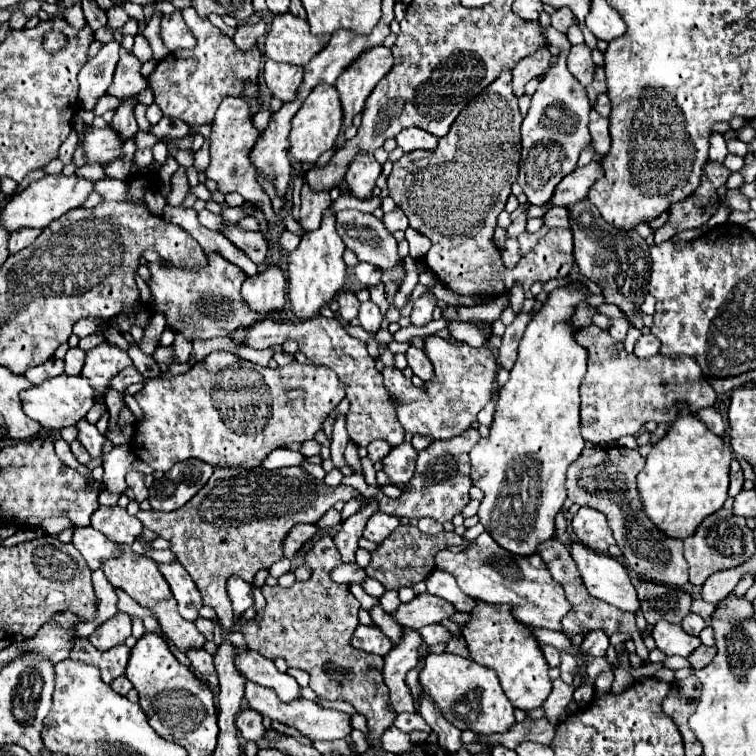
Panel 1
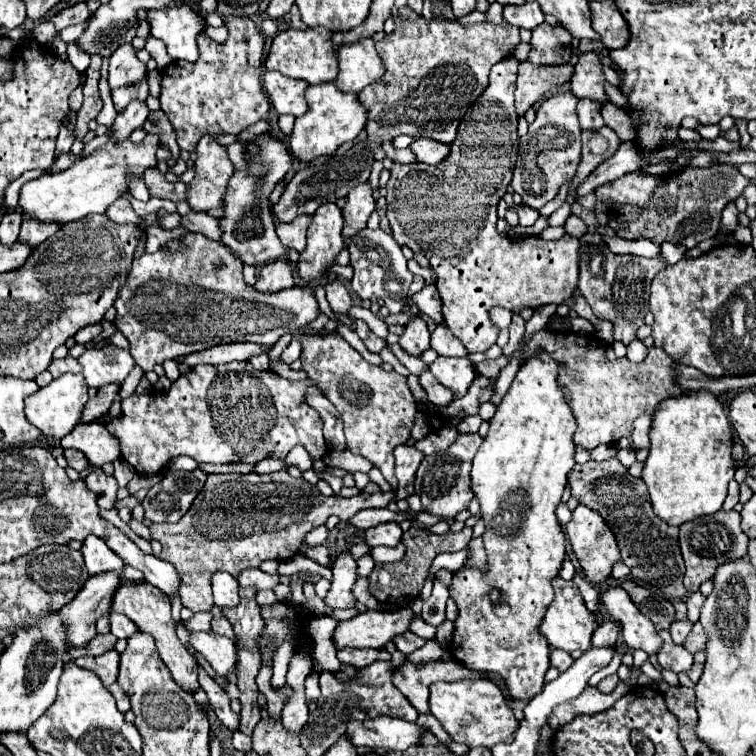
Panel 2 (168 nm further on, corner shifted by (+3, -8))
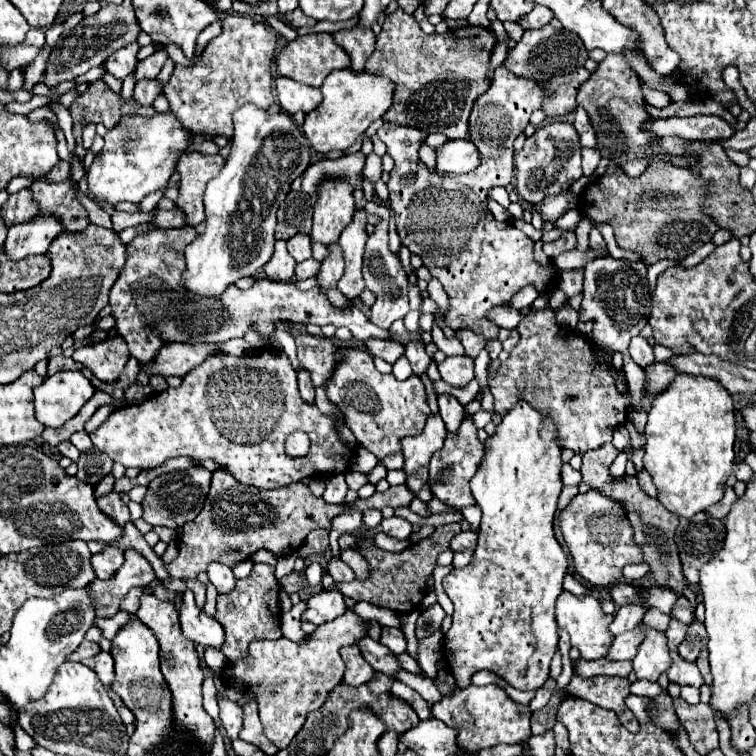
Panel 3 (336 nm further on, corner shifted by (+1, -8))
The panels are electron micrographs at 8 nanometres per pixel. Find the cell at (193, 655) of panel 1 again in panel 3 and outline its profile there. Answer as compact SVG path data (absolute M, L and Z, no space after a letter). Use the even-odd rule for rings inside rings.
M218 695L218 705L220 705L220 719L222 719L222 727L226 729L230 739L238 737L238 731L242 727L242 707L236 705L234 701L228 701L224 697Z

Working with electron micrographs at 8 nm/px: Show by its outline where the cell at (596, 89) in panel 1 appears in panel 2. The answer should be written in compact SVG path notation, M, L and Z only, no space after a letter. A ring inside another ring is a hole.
M580 99L576 113L578 113L578 119L580 119L582 131L598 131L600 127L604 127L598 103L594 103L590 99Z

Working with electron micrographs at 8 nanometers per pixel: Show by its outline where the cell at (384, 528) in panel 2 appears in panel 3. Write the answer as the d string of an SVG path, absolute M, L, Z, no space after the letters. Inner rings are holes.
M400 517L382 519L380 529L382 529L386 535L394 537L394 539L408 539L410 533L412 533L412 525L410 525L406 519L400 519Z

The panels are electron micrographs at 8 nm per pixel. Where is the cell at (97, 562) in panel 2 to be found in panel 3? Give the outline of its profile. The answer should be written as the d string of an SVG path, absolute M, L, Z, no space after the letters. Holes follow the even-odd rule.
M104 547L100 553L92 555L92 569L98 579L112 577L124 563L124 551L118 547Z

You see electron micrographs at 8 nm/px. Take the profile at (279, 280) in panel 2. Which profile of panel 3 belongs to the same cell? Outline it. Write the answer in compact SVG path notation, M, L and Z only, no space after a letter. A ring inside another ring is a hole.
M278 241L272 259L264 265L264 273L272 281L292 281L294 267L296 267L296 261L290 257L286 249L286 241Z

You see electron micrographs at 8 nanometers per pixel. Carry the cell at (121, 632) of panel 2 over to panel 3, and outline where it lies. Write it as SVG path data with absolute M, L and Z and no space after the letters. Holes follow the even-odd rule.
M118 611L112 619L98 619L96 625L102 629L102 635L104 635L106 639L114 639L114 635L116 635L116 633L118 633L130 619L132 619L130 613L126 613L126 611Z

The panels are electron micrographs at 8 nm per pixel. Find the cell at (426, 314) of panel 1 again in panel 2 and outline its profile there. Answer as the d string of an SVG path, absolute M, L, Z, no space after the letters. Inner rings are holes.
M416 317L412 319L408 325L406 325L406 331L404 335L400 337L400 347L408 353L408 355L414 355L414 357L420 357L428 347L430 347L430 333L428 333L428 327L426 323Z

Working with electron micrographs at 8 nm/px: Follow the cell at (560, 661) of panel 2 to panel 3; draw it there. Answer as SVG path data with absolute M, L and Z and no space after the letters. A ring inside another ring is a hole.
M578 659L574 661L572 669L574 669L574 675L580 675L582 679L598 677L598 675L628 677L628 673L632 671L632 663L630 661L606 661L606 659L596 659L596 661Z

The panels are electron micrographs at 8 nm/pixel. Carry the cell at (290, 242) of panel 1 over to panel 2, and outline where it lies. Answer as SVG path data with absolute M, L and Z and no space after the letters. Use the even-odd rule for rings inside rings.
M272 133L256 135L252 143L258 147L258 153L248 153L244 149L244 161L248 163L248 169L236 169L226 185L226 195L222 201L224 213L220 217L220 233L222 233L220 241L244 265L254 265L254 263L264 265L286 253L290 253L292 259L298 261L298 253L282 247L276 235L276 225L272 221L272 203L270 203L270 193L292 167L292 153L288 145L280 137L274 137Z

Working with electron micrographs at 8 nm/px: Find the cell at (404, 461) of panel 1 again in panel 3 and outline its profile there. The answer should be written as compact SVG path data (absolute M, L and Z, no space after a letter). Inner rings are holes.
M430 415L426 427L420 435L402 439L402 455L404 455L404 473L406 487L414 493L414 497L422 501L430 501L432 493L428 487L428 461L430 457L442 449L446 437L446 427L440 415Z

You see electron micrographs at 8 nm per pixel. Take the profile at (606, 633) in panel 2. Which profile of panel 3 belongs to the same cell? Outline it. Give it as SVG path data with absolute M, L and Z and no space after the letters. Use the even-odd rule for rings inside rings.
M624 605L616 611L614 621L610 623L610 633L616 637L628 629L634 629L636 623L640 623L644 617L644 609L640 605Z

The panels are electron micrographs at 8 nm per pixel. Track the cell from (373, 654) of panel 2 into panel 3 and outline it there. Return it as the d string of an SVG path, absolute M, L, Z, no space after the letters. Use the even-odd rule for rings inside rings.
M356 645L350 647L342 647L340 655L346 663L346 671L344 671L344 683L348 685L362 685L368 683L374 677L372 667L368 667L368 661L364 659L364 655L360 655L360 649Z

